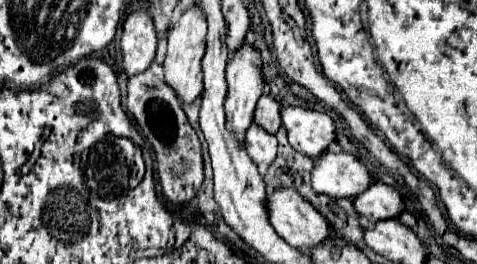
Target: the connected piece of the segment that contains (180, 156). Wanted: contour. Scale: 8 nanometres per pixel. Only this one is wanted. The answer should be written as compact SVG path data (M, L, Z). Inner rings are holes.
M150 68L138 76L128 80L128 98L126 108L130 116L140 126L140 132L152 144L158 162L158 176L162 184L162 192L170 202L188 202L196 196L202 180L202 148L194 128L190 126L176 92L164 84L160 76L156 76Z

